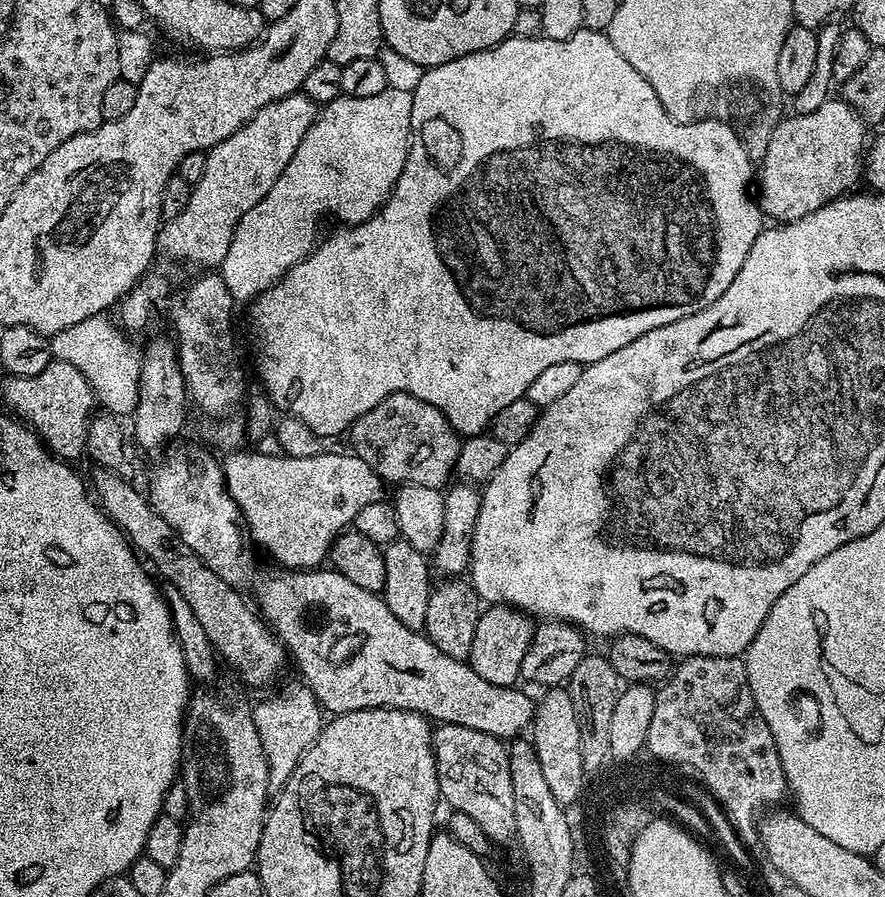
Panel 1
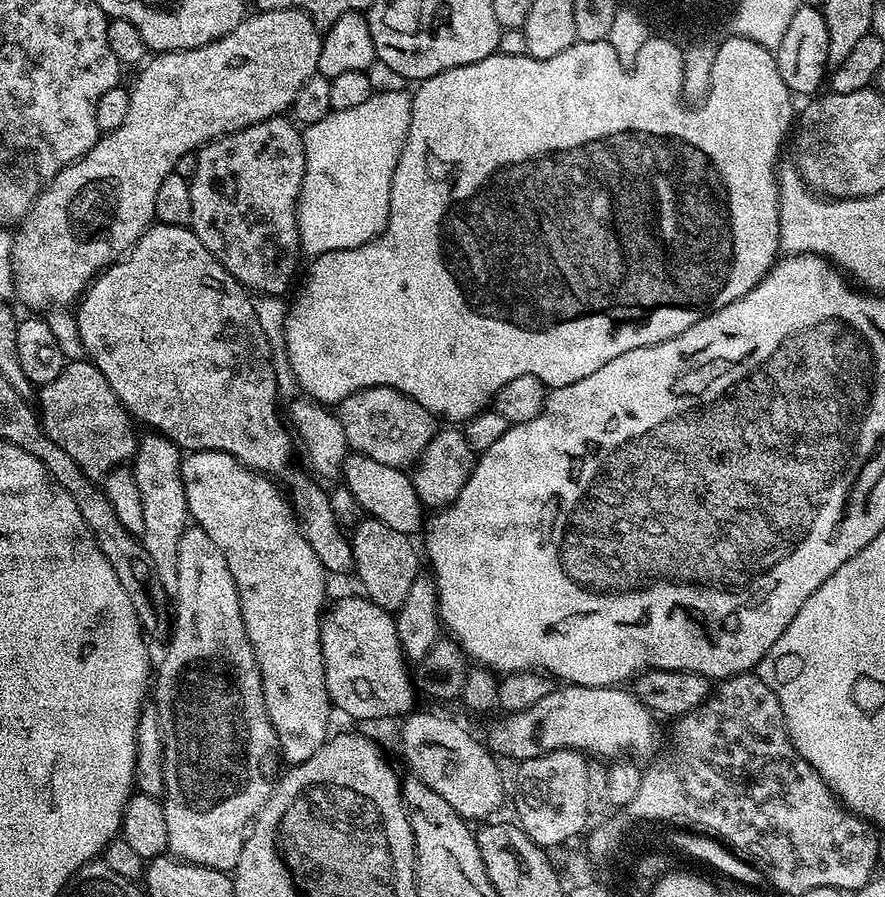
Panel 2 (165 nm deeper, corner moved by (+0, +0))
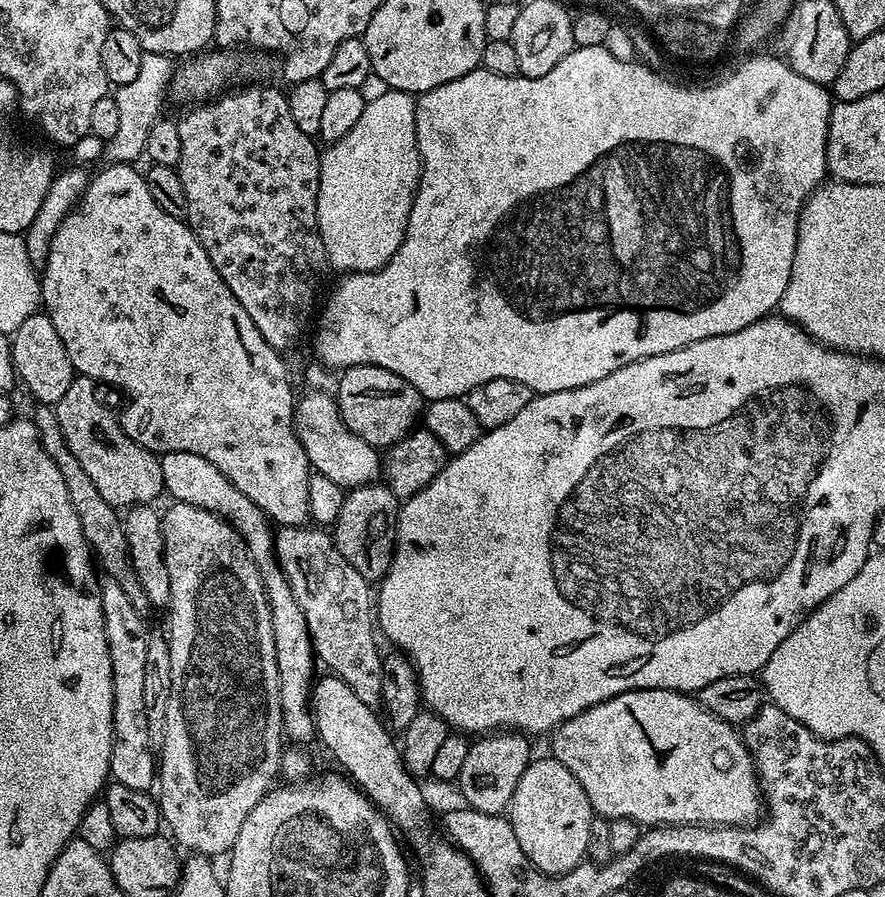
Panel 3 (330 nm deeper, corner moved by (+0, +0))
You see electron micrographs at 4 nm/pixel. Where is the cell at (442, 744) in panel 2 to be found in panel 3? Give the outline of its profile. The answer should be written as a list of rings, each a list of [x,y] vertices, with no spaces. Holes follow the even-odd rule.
[[[320,526],[281,527],[274,536],[276,560],[298,606],[302,606],[317,661],[323,667],[325,664],[331,675],[346,682],[366,706],[379,709],[382,651],[376,645],[374,631],[374,588],[342,558],[335,539],[324,532],[327,531]]]

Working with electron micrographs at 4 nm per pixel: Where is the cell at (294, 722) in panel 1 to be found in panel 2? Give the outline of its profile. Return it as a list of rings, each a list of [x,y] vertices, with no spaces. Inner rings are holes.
[[[225,452],[187,453],[180,462],[180,477],[186,490],[189,517],[195,527],[201,528],[210,542],[218,546],[238,586],[243,622],[262,674],[266,714],[276,731],[283,763],[295,766],[306,762],[306,758],[314,758],[316,751],[329,739],[328,719],[334,716],[326,690],[320,641],[320,622],[326,608],[324,591],[328,588],[329,577],[322,562],[318,562],[318,554],[310,550],[310,542],[300,533],[300,521],[275,479],[255,472]]]

